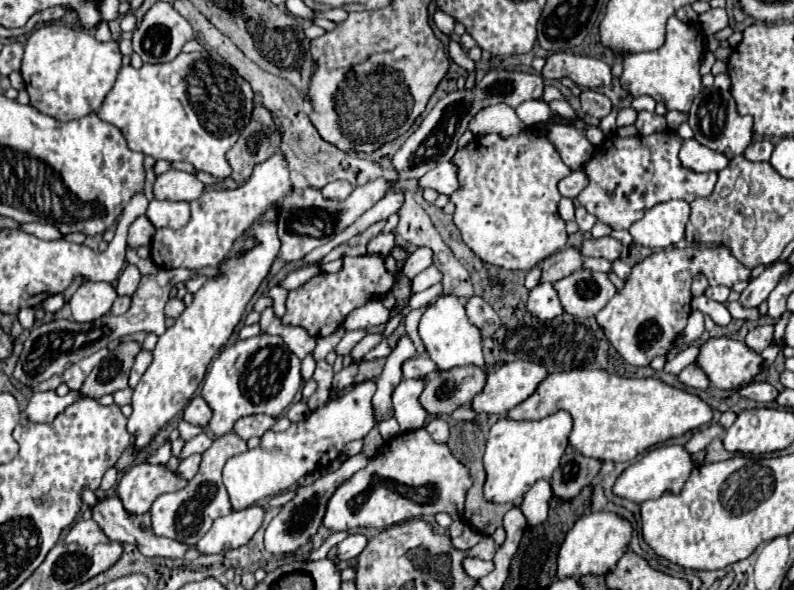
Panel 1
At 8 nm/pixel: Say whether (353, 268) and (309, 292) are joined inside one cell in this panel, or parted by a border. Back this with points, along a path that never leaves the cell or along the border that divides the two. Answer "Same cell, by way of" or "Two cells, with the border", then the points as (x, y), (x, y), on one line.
Same cell, by way of (349, 285)

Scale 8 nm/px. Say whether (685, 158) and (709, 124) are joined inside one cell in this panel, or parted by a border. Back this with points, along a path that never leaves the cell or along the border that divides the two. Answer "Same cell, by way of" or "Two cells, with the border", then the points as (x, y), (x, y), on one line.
Two cells, with the border (693, 138), (698, 143), (708, 147), (708, 149), (722, 153), (729, 160)

